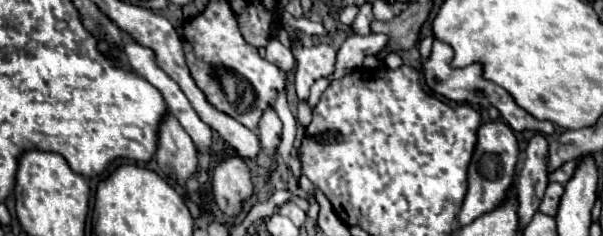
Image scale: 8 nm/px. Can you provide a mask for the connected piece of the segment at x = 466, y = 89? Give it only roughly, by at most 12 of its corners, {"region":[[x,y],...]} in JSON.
{"region":[[433,42],[427,86],[455,102],[499,108],[522,132],[553,136],[553,124],[527,113],[483,78],[481,64],[453,68],[453,48]]}

